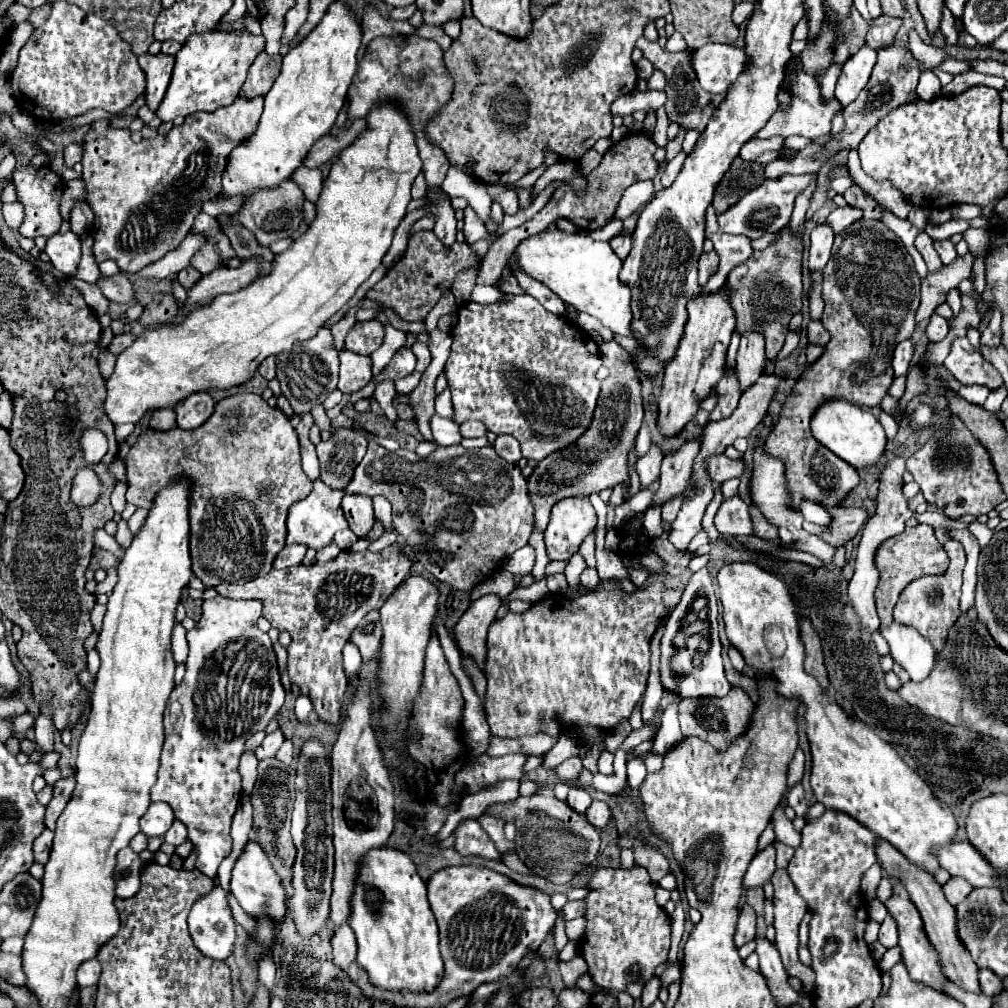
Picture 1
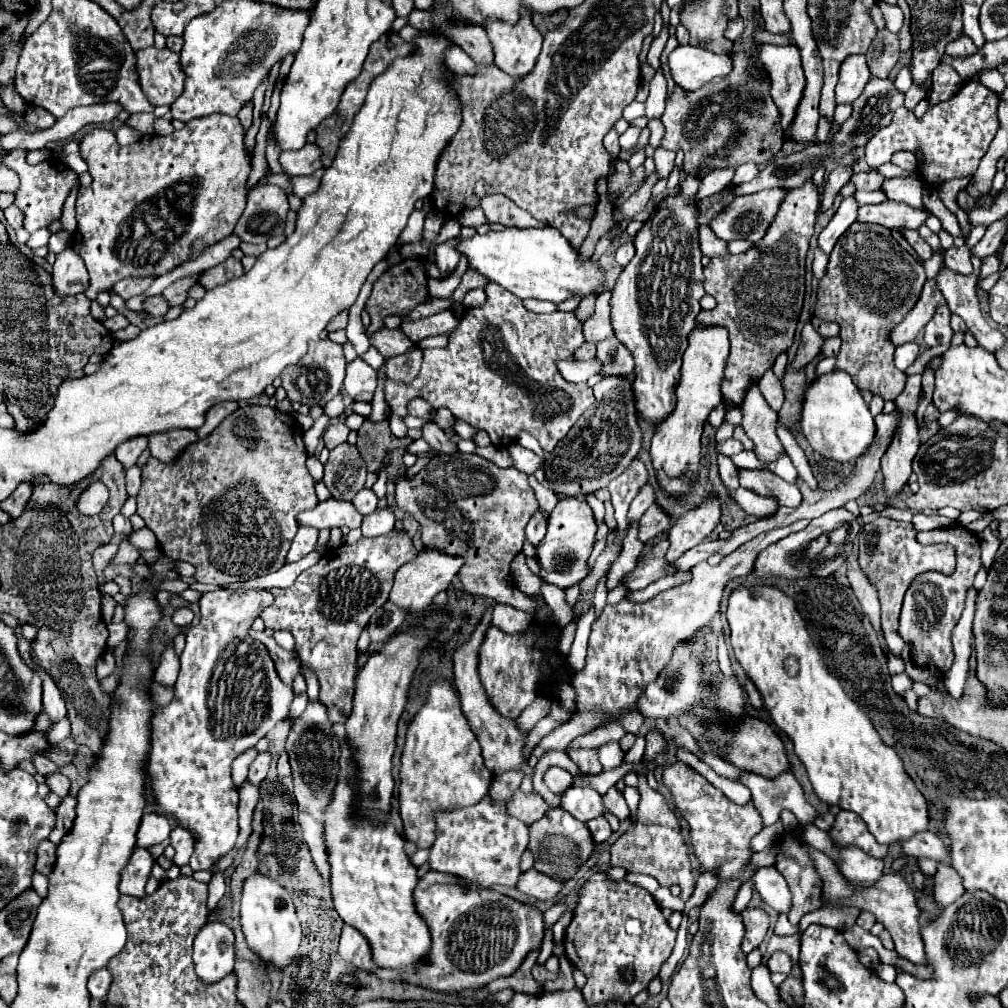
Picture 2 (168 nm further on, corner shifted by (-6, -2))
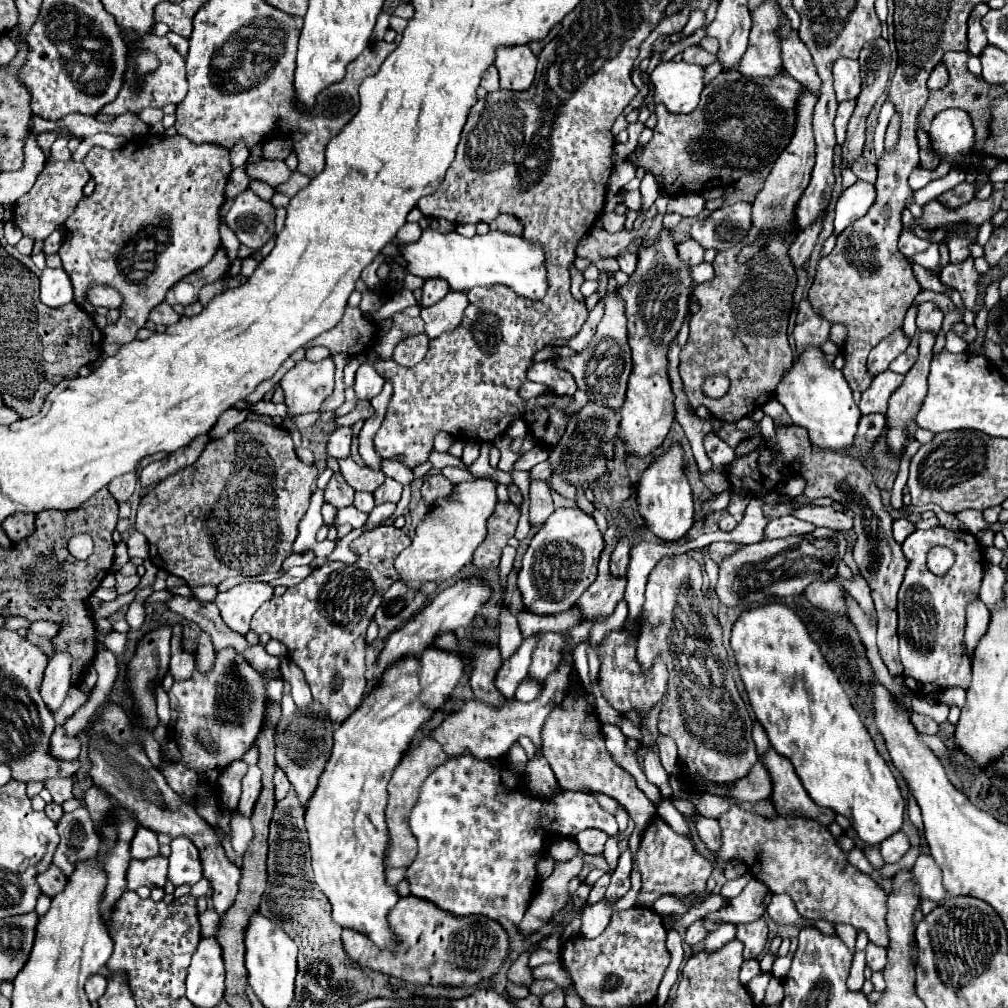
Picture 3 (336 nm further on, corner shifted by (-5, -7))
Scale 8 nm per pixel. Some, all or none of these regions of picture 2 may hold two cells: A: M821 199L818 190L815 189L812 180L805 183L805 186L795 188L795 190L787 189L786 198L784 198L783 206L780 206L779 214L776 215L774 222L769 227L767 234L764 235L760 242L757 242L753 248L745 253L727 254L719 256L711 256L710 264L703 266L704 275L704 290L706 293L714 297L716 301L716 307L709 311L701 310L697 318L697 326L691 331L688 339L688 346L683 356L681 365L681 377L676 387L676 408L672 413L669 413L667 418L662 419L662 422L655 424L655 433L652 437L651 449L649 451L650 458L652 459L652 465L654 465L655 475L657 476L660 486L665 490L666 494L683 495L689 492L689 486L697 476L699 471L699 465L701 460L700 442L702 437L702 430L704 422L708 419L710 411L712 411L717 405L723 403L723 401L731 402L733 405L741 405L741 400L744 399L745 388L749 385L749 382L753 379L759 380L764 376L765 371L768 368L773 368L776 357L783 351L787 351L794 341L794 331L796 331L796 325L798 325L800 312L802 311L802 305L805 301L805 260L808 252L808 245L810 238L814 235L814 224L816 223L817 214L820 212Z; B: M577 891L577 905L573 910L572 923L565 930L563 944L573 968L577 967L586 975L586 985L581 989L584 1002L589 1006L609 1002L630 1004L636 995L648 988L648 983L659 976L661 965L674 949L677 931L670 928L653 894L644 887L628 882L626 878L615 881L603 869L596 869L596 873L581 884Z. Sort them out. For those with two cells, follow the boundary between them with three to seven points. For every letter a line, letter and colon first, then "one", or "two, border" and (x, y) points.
A: two, border (697, 324), (718, 324), (727, 331), (729, 355), (720, 385), (724, 400)
B: one

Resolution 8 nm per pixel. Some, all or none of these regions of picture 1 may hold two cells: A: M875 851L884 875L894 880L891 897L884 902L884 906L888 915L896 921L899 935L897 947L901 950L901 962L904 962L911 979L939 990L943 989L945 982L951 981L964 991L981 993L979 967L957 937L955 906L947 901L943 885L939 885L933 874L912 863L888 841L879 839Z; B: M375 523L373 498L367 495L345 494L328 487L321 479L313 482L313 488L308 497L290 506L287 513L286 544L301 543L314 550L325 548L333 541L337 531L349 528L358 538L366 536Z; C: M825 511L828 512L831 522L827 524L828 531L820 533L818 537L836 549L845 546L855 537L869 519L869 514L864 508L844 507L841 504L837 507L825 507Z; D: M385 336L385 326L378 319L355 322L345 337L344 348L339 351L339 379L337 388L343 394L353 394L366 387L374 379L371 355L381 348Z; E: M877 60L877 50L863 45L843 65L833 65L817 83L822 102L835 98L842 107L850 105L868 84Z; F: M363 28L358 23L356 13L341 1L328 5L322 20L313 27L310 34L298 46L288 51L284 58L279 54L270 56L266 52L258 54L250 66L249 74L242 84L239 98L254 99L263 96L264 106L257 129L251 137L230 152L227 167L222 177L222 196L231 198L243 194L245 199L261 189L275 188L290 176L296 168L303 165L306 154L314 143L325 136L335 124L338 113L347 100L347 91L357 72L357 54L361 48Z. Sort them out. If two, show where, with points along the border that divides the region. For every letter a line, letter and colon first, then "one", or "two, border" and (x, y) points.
A: two, border (894, 881), (901, 883), (917, 908), (927, 940), (936, 951), (941, 972), (947, 980)
B: two, border (345, 494), (341, 498), (340, 506), (349, 527)
C: one
D: two, border (344, 348), (357, 352), (370, 356)
E: two, border (841, 65), (834, 85), (835, 97)
F: two, border (282, 57), (279, 73), (265, 93), (265, 96)

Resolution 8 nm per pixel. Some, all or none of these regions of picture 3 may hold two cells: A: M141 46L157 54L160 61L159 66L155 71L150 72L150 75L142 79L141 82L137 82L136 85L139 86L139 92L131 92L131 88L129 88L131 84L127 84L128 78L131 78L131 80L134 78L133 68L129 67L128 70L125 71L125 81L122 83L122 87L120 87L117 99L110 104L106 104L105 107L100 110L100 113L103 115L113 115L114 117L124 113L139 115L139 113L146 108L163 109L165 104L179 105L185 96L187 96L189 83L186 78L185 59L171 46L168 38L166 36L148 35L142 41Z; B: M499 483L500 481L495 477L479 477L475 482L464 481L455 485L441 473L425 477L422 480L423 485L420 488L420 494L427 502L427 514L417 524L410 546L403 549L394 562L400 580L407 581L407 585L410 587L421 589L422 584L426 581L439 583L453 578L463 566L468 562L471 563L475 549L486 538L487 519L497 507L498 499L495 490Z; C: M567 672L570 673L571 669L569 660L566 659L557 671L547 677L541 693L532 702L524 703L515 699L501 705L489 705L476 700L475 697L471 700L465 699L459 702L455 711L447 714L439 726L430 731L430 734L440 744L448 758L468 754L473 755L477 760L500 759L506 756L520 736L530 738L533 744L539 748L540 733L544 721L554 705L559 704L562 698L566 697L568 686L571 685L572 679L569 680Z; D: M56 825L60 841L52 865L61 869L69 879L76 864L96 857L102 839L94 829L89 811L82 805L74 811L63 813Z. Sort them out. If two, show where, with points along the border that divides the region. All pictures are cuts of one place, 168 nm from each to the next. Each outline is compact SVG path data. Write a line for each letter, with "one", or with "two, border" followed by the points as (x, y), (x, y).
A: one
B: two, border (454, 485), (449, 495), (439, 497), (427, 510)
C: one
D: one

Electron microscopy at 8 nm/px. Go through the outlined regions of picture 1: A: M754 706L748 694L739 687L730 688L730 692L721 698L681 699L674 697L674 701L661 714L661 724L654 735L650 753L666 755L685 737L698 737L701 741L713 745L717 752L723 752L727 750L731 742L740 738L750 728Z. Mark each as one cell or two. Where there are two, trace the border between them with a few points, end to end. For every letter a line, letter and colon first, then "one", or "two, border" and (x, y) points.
A: two, border (681, 699), (677, 705), (677, 718), (682, 738)

